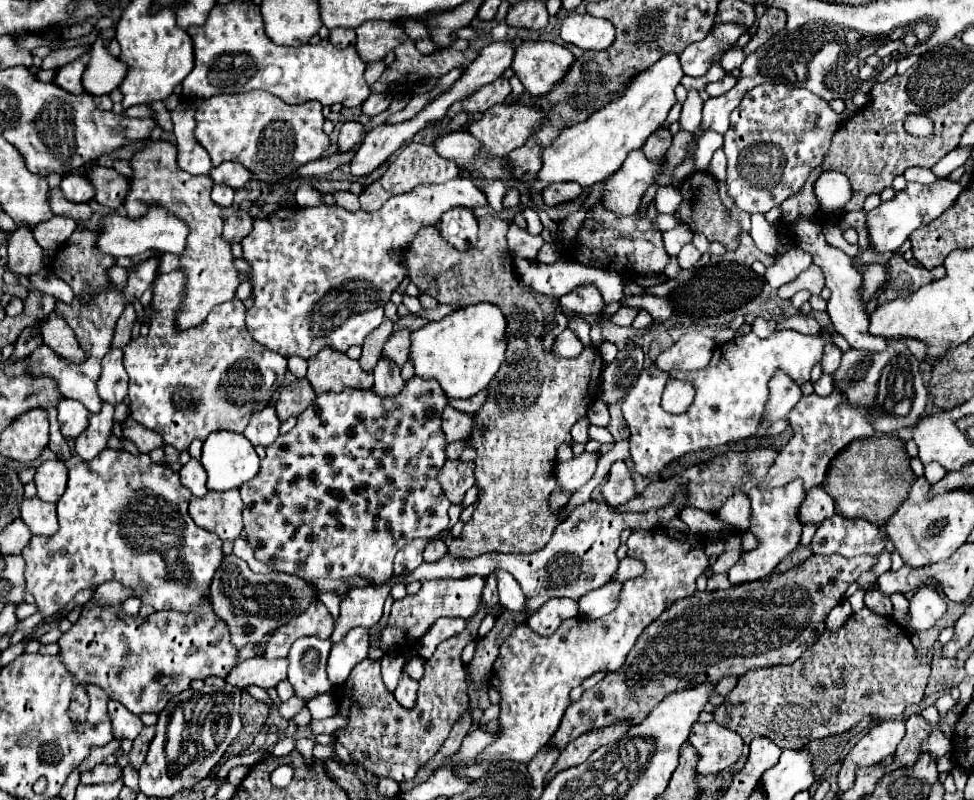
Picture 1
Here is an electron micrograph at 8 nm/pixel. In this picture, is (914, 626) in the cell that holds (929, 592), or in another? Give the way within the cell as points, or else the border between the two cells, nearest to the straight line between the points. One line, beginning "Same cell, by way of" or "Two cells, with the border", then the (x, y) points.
Same cell, by way of (920, 609)

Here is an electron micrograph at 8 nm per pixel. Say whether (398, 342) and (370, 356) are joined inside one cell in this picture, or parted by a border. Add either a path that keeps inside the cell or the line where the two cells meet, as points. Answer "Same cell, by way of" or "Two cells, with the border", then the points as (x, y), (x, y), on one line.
Two cells, with the border (381, 358), (382, 350), (385, 346), (385, 343), (389, 340), (389, 337), (394, 333)

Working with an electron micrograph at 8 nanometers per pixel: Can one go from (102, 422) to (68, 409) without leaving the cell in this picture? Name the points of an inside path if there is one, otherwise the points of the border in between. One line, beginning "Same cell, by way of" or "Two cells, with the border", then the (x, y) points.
Two cells, with the border (72, 442), (77, 440), (77, 437), (89, 426), (90, 414)

